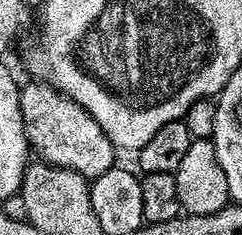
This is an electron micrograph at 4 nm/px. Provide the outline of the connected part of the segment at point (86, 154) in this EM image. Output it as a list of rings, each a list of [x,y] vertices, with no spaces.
[[[31,82],[25,86],[23,84],[18,94],[20,96],[20,115],[23,116],[25,141],[32,151],[34,149],[38,153],[36,155],[40,161],[77,171],[90,180],[98,178],[114,167],[116,147],[84,105],[81,106],[57,89],[41,82]]]

